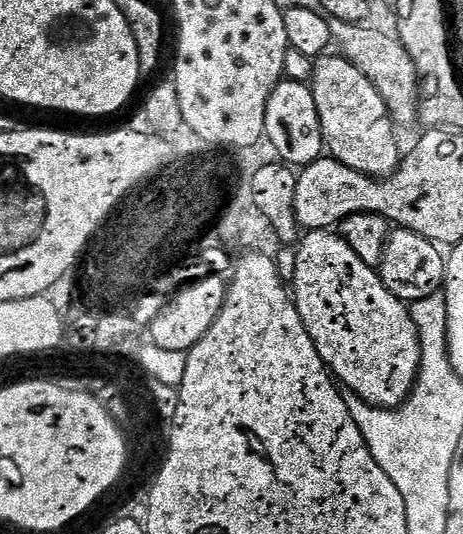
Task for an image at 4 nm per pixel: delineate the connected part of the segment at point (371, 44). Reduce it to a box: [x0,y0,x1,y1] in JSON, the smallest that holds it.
[329,18,420,125]

